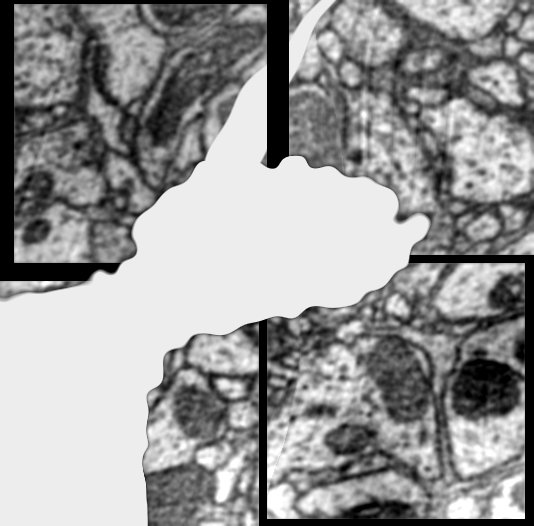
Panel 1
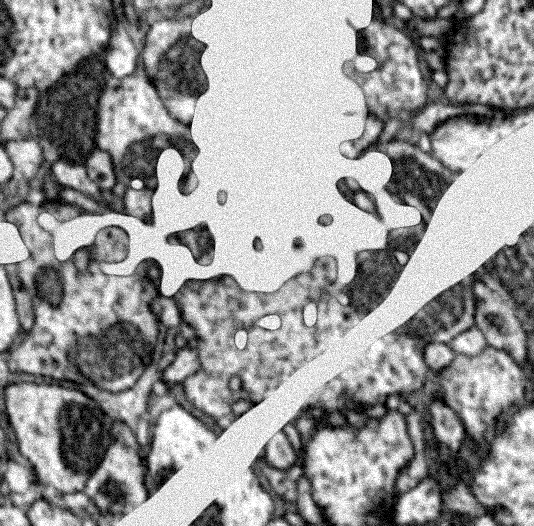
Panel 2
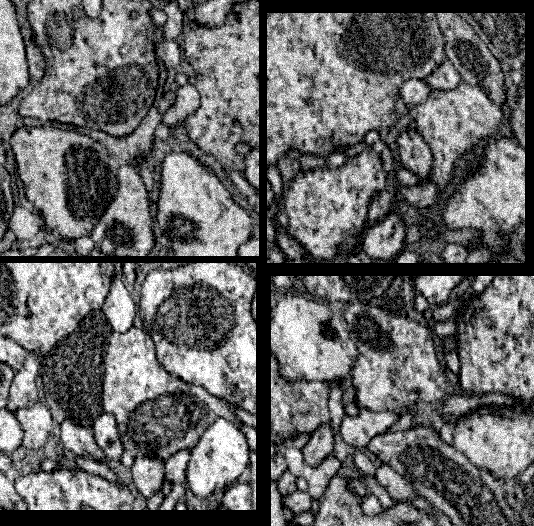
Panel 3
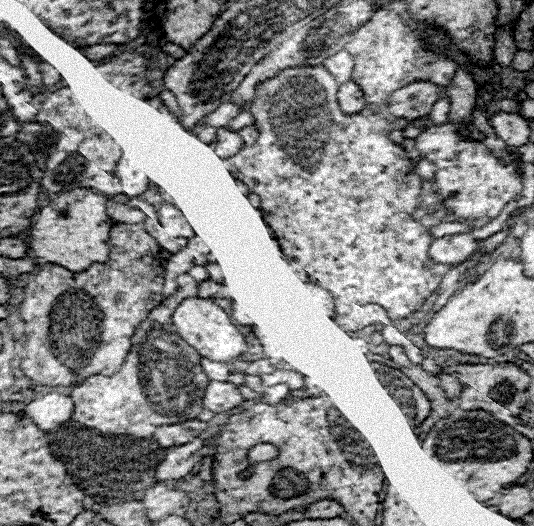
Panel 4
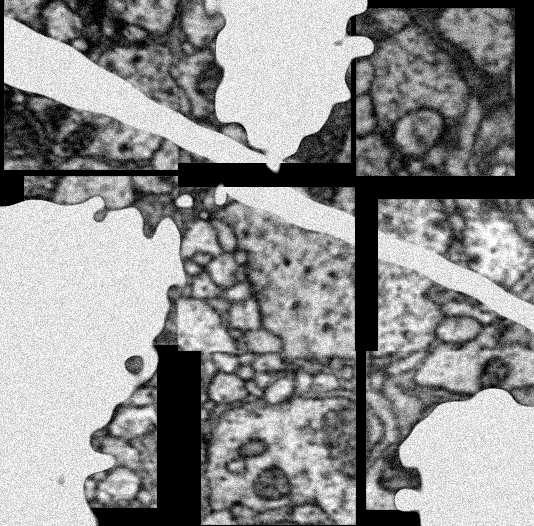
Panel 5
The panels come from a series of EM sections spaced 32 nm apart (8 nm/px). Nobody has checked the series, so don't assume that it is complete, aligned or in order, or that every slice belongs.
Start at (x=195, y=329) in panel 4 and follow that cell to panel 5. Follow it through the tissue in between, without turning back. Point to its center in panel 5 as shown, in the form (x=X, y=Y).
(x=195, y=328)

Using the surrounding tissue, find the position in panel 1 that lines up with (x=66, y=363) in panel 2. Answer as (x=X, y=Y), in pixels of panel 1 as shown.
(x=419, y=417)

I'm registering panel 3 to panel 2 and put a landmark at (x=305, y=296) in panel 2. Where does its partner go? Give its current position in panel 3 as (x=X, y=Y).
(x=300, y=49)

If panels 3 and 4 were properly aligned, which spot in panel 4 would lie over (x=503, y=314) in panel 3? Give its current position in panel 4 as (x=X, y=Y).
(x=54, y=0)

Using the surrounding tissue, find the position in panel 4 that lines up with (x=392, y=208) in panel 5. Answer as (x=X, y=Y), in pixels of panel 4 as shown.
(x=354, y=166)

